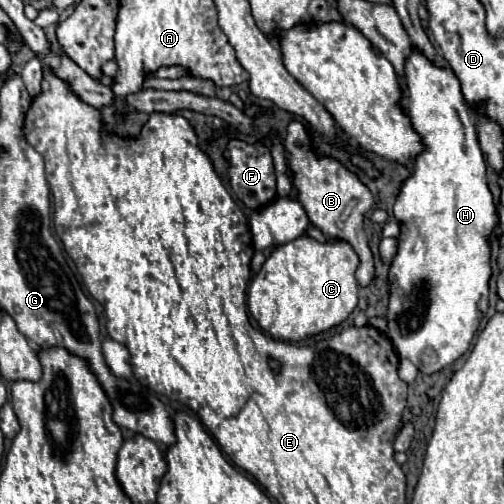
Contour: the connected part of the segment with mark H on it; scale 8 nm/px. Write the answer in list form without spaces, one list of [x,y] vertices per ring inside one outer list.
[[[411,46],[411,54],[405,60],[405,80],[409,92],[409,116],[413,128],[421,134],[425,150],[415,158],[411,178],[401,186],[393,214],[401,222],[399,250],[391,262],[389,282],[389,338],[401,358],[411,360],[419,372],[433,374],[453,364],[463,356],[479,328],[481,318],[487,312],[489,296],[489,244],[487,236],[497,224],[497,212],[493,196],[487,188],[485,158],[479,146],[475,124],[471,122],[469,106],[463,100],[457,76],[447,66],[435,66],[417,46]]]

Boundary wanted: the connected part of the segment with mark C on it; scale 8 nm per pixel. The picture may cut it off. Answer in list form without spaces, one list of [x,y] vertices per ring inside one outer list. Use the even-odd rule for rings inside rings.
[[[299,236],[299,238],[279,246],[277,250],[273,250],[273,254],[265,260],[263,268],[253,278],[253,282],[247,290],[249,312],[257,320],[261,330],[271,334],[275,340],[299,342],[309,336],[321,334],[321,332],[345,322],[347,316],[355,310],[357,288],[359,288],[357,280],[355,280],[357,268],[359,268],[359,256],[343,240],[329,240],[329,242],[321,244],[309,236]]]

